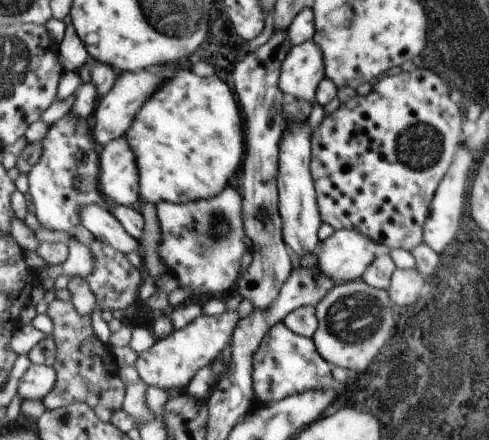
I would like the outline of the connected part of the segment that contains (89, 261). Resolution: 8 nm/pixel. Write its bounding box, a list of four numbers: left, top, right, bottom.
[38,237,95,281]

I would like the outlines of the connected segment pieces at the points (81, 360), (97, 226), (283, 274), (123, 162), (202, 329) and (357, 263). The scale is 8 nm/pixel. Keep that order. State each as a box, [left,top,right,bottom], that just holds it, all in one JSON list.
[[43,299,124,422],[80,205,141,254],[232,29,294,309],[100,137,139,206],[135,312,241,392],[317,229,376,284]]

